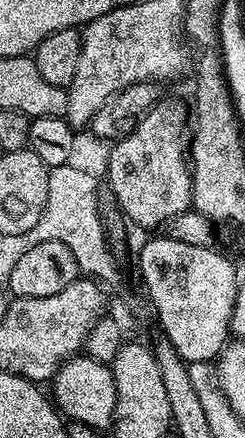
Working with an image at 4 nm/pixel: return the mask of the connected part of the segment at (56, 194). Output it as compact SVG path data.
M67 164L49 169L46 207L28 238L31 243L61 242L74 254L81 273L105 285L118 284L122 280L122 272L108 246L106 224L98 206L98 186L96 178Z

